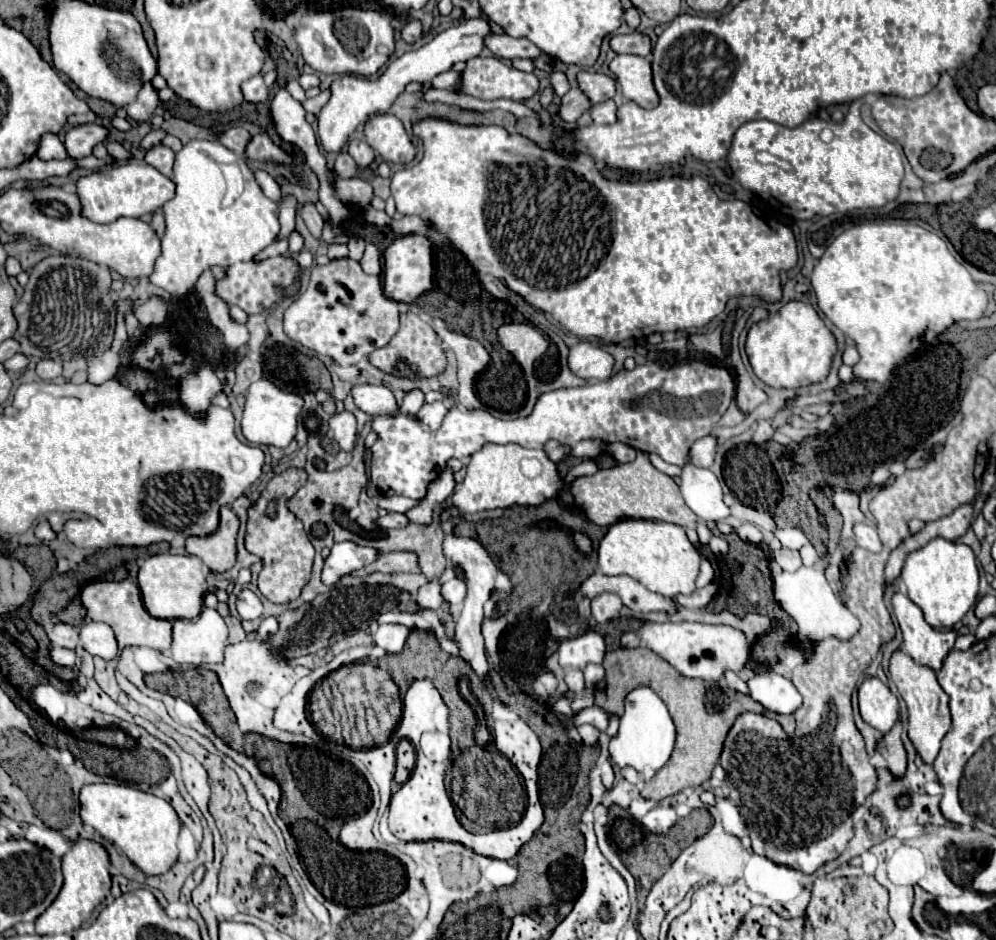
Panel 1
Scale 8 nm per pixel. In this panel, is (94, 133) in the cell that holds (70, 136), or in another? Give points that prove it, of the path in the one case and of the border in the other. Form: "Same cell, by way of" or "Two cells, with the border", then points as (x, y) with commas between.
Same cell, by way of (84, 129)

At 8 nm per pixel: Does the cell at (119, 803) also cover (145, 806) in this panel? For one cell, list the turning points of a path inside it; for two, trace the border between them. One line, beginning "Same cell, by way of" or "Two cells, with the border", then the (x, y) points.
Same cell, by way of (132, 808)

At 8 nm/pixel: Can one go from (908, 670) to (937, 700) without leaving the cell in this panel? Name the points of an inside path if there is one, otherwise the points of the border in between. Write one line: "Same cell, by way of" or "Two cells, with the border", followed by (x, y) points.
Same cell, by way of (930, 694)

